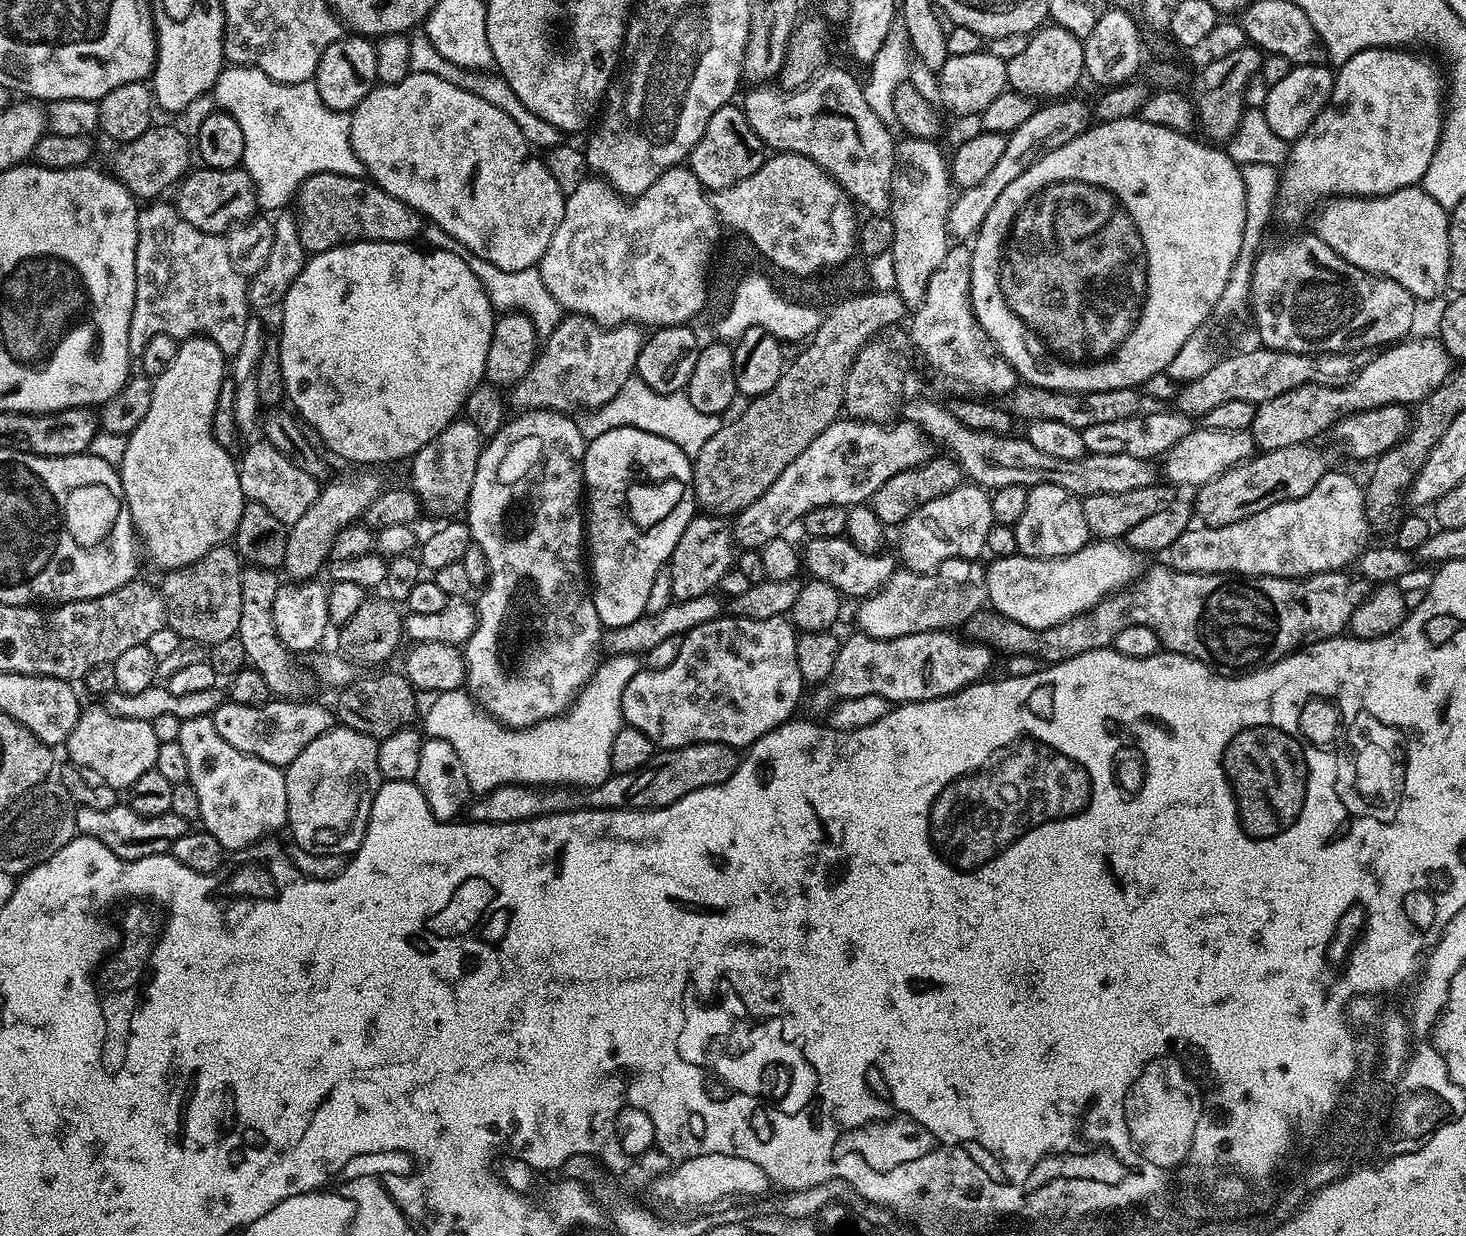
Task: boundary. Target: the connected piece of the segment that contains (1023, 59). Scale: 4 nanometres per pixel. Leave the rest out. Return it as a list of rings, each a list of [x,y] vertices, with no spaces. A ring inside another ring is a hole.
[[[1048,22],[1036,29],[1028,36],[1026,50],[1022,50],[1015,58],[1007,60],[1008,88],[1014,92],[1021,92],[1033,98],[1064,98],[1080,76],[1085,75],[1084,70],[1084,42],[1083,39],[1070,30],[1059,28]]]

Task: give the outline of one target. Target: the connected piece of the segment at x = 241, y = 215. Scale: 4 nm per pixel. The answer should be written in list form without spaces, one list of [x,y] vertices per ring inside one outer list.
[[[200,166],[197,169],[197,172],[196,169],[189,171],[175,189],[174,207],[190,226],[203,232],[224,234],[232,225],[249,219],[257,211],[256,187],[243,167],[218,170]]]

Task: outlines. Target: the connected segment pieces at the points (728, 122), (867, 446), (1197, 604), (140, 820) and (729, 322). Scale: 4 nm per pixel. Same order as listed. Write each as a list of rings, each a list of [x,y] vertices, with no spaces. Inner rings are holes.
[[[729,102],[712,117],[706,120],[706,128],[702,135],[696,137],[696,145],[690,153],[690,167],[697,176],[701,187],[712,192],[720,192],[726,186],[734,186],[734,182],[742,182],[742,178],[750,178],[761,168],[766,159],[766,147],[758,134],[751,129],[750,122],[744,116],[743,107]]]
[[[838,418],[750,506],[746,506],[735,517],[734,535],[738,541],[739,547],[744,550],[758,550],[766,542],[770,542],[775,536],[783,536],[789,530],[792,523],[803,521],[804,515],[818,506],[830,506],[831,504],[842,504],[851,506],[871,501],[872,495],[882,486],[882,482],[894,478],[902,470],[916,468],[920,464],[925,464],[931,460],[934,455],[933,441],[921,431],[920,427],[914,422],[900,418],[891,423],[868,423],[865,420],[856,420],[851,418]]]
[[[1161,566],[1137,579],[1127,590],[1058,626],[1027,628],[995,610],[981,610],[968,620],[966,632],[1008,656],[1035,656],[1041,662],[1061,664],[1095,648],[1113,647],[1126,626],[1137,624],[1150,626],[1169,652],[1194,658],[1221,674],[1247,674],[1309,644],[1341,635],[1347,629],[1350,614],[1358,610],[1369,591],[1368,581],[1348,570],[1297,578],[1177,572]]]
[[[117,802],[110,810],[77,807],[76,830],[81,836],[89,836],[102,842],[102,846],[106,846],[106,850],[110,850],[118,858],[137,860],[165,855],[172,844],[182,838],[182,834],[189,832],[190,824],[172,811],[157,816],[143,816],[129,808],[127,803]]]
[[[751,274],[745,275],[738,281],[732,303],[725,314],[717,319],[721,339],[734,342],[740,339],[746,330],[752,328],[764,329],[786,344],[798,341],[801,343],[815,335],[822,319],[817,309],[790,302],[777,291],[775,284],[767,275]]]

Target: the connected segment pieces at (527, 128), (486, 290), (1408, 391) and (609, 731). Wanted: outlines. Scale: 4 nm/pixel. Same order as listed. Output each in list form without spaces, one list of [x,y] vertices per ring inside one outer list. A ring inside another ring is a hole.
[[[416,30],[408,36],[408,45],[410,46],[410,66],[414,72],[429,72],[438,78],[442,78],[446,82],[456,84],[460,88],[464,88],[468,92],[478,94],[478,98],[482,98],[486,102],[490,102],[490,106],[498,106],[498,110],[502,110],[509,118],[518,126],[518,130],[522,130],[522,134],[528,139],[529,145],[535,146],[537,149],[551,150],[561,143],[562,133],[550,122],[546,122],[542,118],[538,118],[538,114],[530,111],[526,105],[518,98],[518,94],[514,94],[514,90],[505,82],[504,77],[499,74],[479,74],[477,72],[469,72],[465,68],[458,68],[446,62],[446,58],[442,58],[434,50],[434,46],[429,43],[428,35],[423,30]]]
[[[428,226],[423,229],[422,240],[428,243],[425,245],[429,249],[438,252],[449,252],[455,254],[458,258],[462,258],[462,262],[466,266],[470,266],[472,279],[480,283],[483,295],[488,297],[489,305],[493,309],[521,310],[534,322],[536,332],[541,338],[549,336],[560,325],[562,319],[560,303],[554,298],[554,294],[550,294],[550,290],[546,290],[546,282],[542,282],[539,267],[518,270],[517,272],[502,270],[498,266],[478,258],[478,254],[474,254],[469,248],[462,246],[462,242],[458,242],[453,236],[446,234],[446,230],[435,226]]]
[[[1405,338],[1379,351],[1375,355],[1377,357],[1361,372],[1359,369],[1342,388],[1307,384],[1286,390],[1286,394],[1278,394],[1278,398],[1270,398],[1265,404],[1257,404],[1250,429],[1253,445],[1260,452],[1282,450],[1282,446],[1298,446],[1315,441],[1315,436],[1322,435],[1327,428],[1329,431],[1337,420],[1351,412],[1365,412],[1387,404],[1419,404],[1435,388],[1442,386],[1448,377],[1450,357],[1439,339],[1412,339]]]
[[[609,655],[589,680],[587,687],[576,698],[572,708],[565,714],[543,720],[533,728],[505,728],[492,719],[464,690],[438,692],[431,697],[432,705],[424,716],[425,737],[450,742],[462,767],[466,769],[466,782],[470,782],[473,793],[483,794],[503,784],[542,784],[545,786],[579,786],[581,789],[592,788],[600,784],[607,776],[613,775],[610,766],[610,749],[614,747],[614,734],[622,727],[622,690],[630,683],[634,674],[642,671],[639,655]]]

